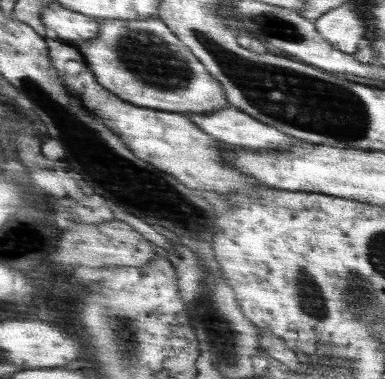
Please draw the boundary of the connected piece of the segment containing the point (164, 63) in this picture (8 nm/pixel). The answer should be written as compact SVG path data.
M143 18L143 20L97 20L101 22L101 34L97 42L85 42L85 58L89 58L89 68L95 72L96 78L101 78L101 86L113 90L113 94L121 94L127 102L137 106L177 111L179 113L195 112L195 114L209 114L217 112L228 103L227 94L217 78L209 74L196 55L193 54L177 35L169 30L167 24L157 18Z

